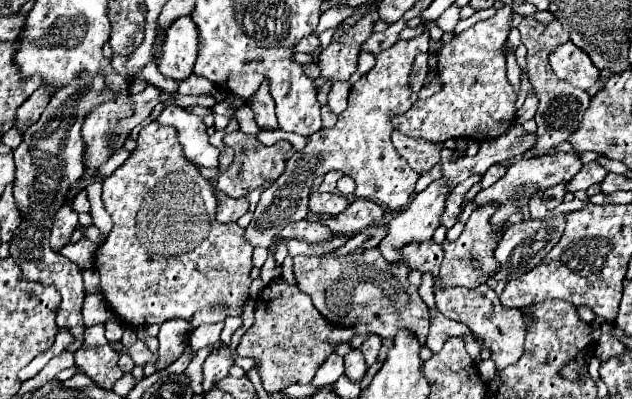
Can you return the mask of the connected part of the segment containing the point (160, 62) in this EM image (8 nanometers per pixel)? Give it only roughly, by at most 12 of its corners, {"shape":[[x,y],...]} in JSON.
{"shape":[[189,16],[167,28],[155,60],[165,78],[181,82],[193,72],[197,28]]}

